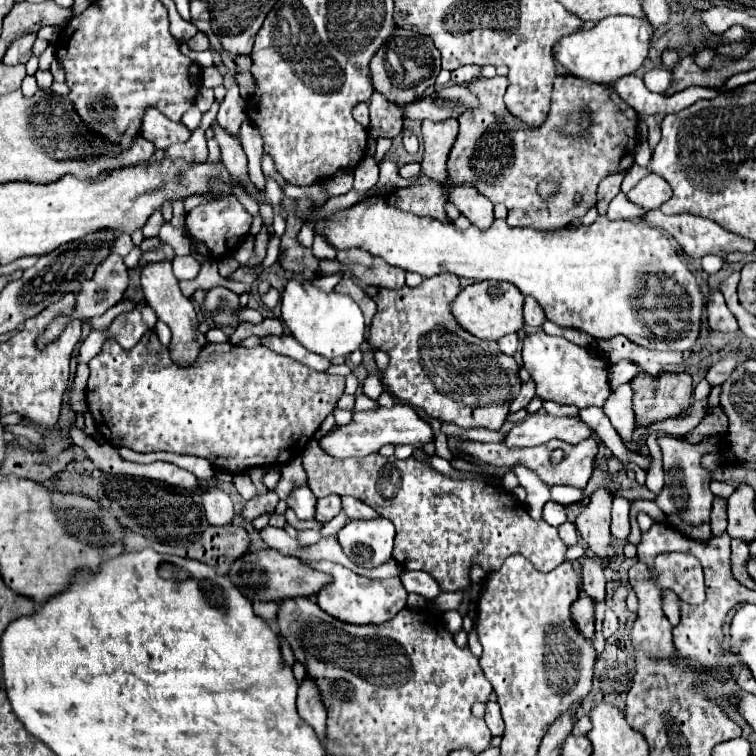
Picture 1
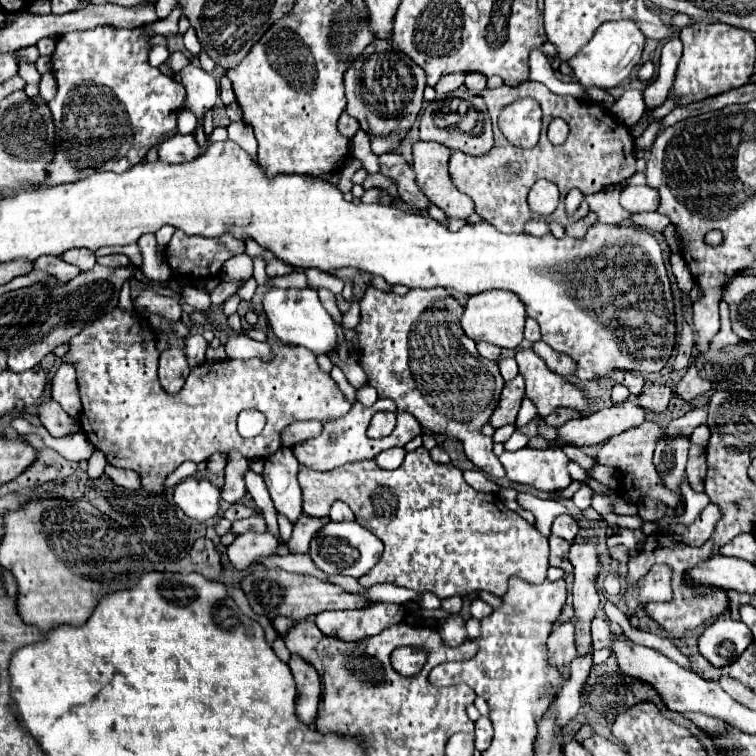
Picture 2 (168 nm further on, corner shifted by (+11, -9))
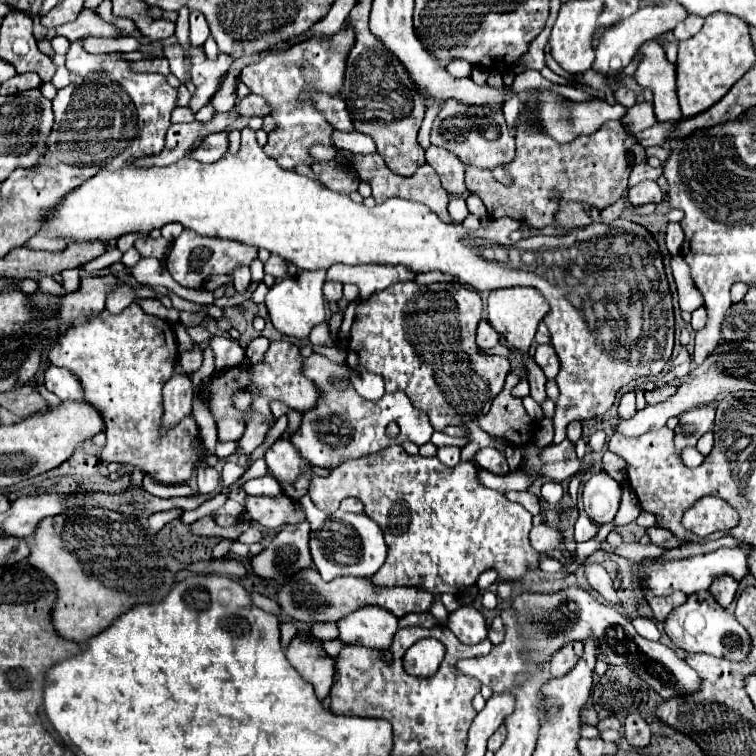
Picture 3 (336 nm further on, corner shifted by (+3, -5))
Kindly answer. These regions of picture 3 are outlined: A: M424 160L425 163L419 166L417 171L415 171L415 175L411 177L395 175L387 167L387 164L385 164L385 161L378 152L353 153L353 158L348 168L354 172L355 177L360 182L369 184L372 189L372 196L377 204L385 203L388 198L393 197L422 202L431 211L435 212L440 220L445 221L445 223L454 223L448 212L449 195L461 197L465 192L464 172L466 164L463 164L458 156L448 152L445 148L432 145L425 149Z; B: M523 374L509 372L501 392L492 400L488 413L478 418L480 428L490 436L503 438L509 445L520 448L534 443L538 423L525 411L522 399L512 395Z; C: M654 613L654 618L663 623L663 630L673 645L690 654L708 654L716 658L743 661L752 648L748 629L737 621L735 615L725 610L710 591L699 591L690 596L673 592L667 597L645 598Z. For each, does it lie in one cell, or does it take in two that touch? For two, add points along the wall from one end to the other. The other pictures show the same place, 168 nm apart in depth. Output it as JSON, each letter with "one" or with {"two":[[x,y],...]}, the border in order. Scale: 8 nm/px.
{"A":{"two":[[425,163],[428,163],[434,169],[442,187],[449,194]]},"B":"one","C":{"two":[[687,596],[666,616],[663,622]]}}

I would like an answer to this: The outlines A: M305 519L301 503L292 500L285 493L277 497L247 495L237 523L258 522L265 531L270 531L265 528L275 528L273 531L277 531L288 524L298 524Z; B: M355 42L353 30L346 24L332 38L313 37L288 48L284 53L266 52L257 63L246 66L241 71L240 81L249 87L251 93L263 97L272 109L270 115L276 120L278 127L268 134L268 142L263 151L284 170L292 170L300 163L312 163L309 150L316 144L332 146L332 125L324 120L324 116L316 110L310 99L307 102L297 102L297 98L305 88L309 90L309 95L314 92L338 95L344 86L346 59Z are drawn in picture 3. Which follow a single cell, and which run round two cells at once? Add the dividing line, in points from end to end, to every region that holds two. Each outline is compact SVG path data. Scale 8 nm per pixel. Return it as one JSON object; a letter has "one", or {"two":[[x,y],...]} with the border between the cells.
{"A":"one","B":"one"}

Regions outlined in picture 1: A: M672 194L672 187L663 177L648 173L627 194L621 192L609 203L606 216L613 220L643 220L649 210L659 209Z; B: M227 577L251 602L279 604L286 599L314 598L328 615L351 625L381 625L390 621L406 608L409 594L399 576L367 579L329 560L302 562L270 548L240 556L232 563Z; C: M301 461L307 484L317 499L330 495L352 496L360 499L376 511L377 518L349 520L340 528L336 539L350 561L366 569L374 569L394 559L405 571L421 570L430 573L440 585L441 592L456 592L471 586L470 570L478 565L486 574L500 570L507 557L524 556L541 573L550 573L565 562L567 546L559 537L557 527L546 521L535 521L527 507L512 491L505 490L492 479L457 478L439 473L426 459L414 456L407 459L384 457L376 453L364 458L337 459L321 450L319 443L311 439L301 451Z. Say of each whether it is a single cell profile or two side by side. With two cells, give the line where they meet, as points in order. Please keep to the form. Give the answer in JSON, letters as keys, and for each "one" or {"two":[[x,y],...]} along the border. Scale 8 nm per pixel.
{"A":{"two":[[627,194],[630,200],[647,211]]},"B":{"two":[[307,563],[320,571],[328,573],[332,577],[331,581],[313,597]]},"C":{"two":[[378,517],[387,518],[394,525],[391,557]]}}

